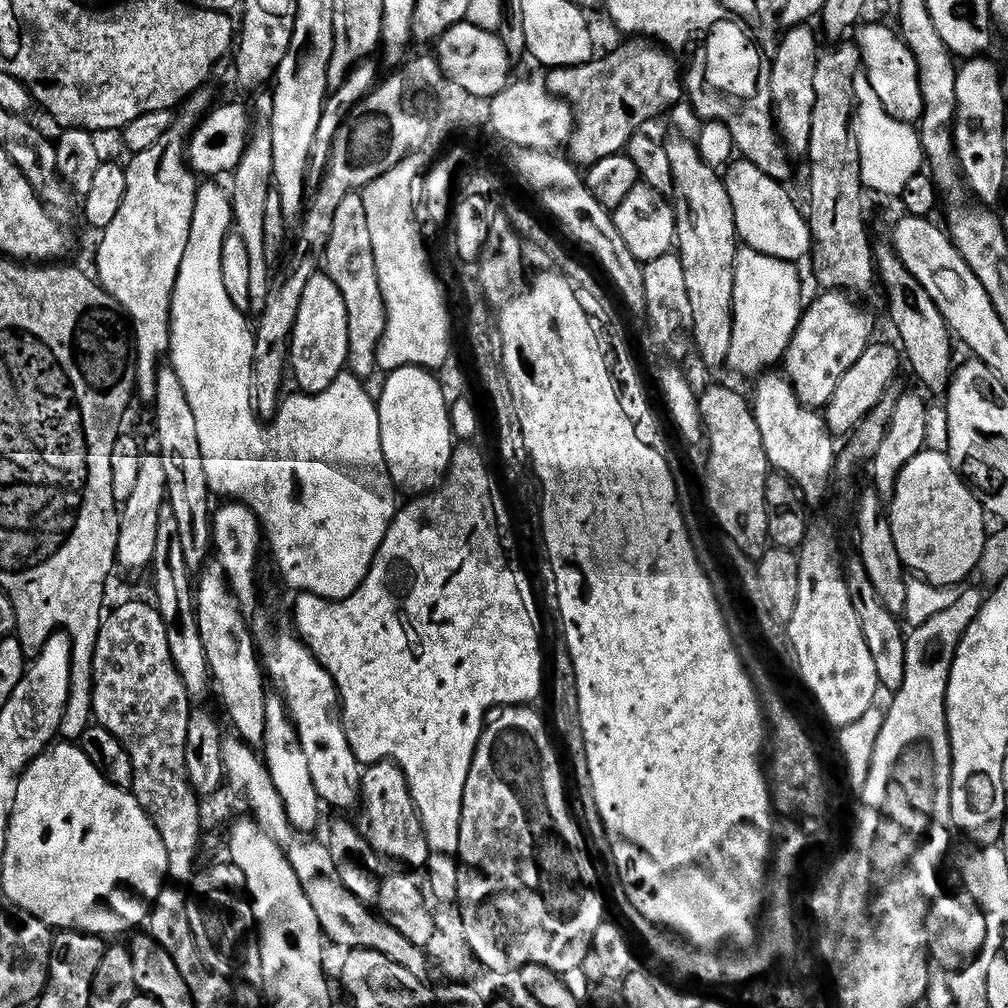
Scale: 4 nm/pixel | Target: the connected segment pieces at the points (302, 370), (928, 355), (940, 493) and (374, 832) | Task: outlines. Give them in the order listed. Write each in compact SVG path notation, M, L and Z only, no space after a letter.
M312 274L302 292L297 320L290 339L290 376L296 379L301 393L315 394L326 390L348 366L348 319L341 291L327 274Z
M877 247L874 255L876 257L876 271L879 283L884 283L888 291L888 316L904 343L903 355L906 364L912 367L912 372L933 392L934 395L943 397L948 391L948 385L952 382L954 363L952 364L952 344L954 337L948 328L947 322L942 318L934 298L922 290L922 286L906 270L906 266L896 257L891 247Z
M925 450L907 464L896 483L896 493L892 495L886 518L892 524L894 546L898 546L905 569L929 584L937 584L940 588L960 586L971 572L979 569L984 543L990 535L989 529L984 529L984 505L943 451Z
M381 760L380 763L367 765L363 769L360 778L359 812L358 829L377 857L384 859L385 856L386 859L393 860L396 866L403 866L408 870L423 869L427 865L428 843L424 827L408 790L404 771L391 760Z

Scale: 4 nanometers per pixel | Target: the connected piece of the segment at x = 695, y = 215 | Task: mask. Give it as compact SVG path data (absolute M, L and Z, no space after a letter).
M673 139L667 141L666 147L672 171L671 195L676 209L676 244L686 270L690 307L694 310L692 339L695 351L700 351L706 367L723 369L728 362L730 338L734 334L732 303L738 247L734 206L721 173L701 160L699 147L690 140Z

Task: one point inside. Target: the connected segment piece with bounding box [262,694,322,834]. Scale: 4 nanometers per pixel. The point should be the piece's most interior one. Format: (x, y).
(282, 755)

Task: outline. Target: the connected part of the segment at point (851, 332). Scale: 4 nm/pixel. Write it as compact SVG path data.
M824 290L819 293L821 296L816 301L805 307L804 314L800 318L800 325L790 342L790 346L784 351L782 361L783 375L787 376L792 384L792 389L806 407L813 410L827 408L830 398L834 398L834 390L838 390L838 382L842 382L842 374L862 358L862 354L873 343L872 331L876 328L876 320L868 312L863 312L855 304L851 295L835 290Z

